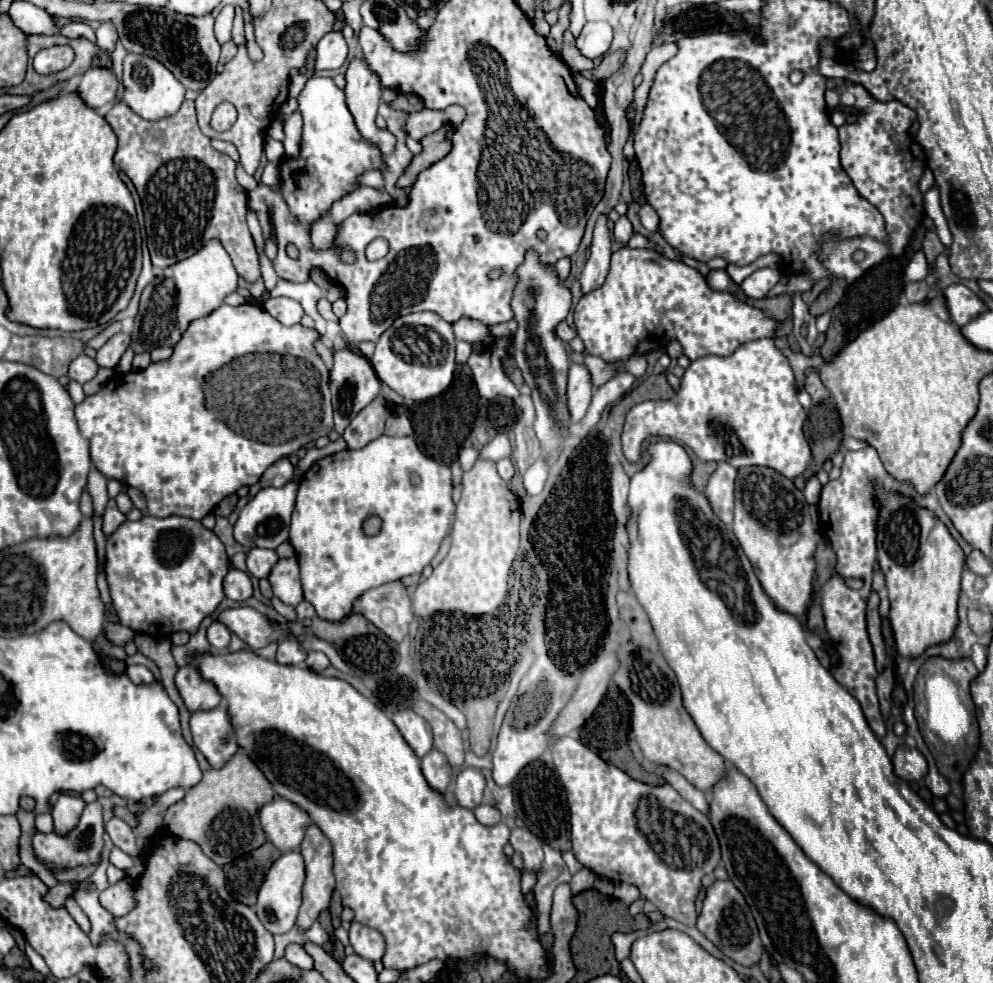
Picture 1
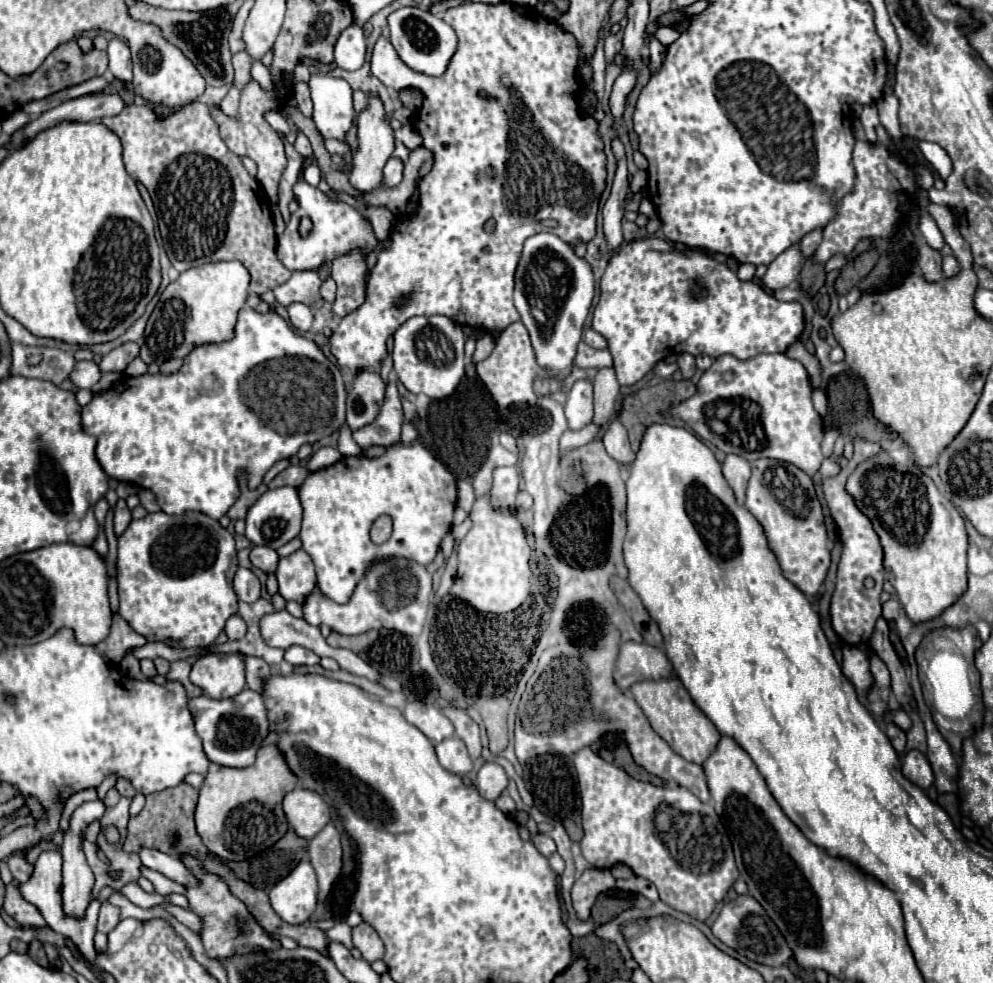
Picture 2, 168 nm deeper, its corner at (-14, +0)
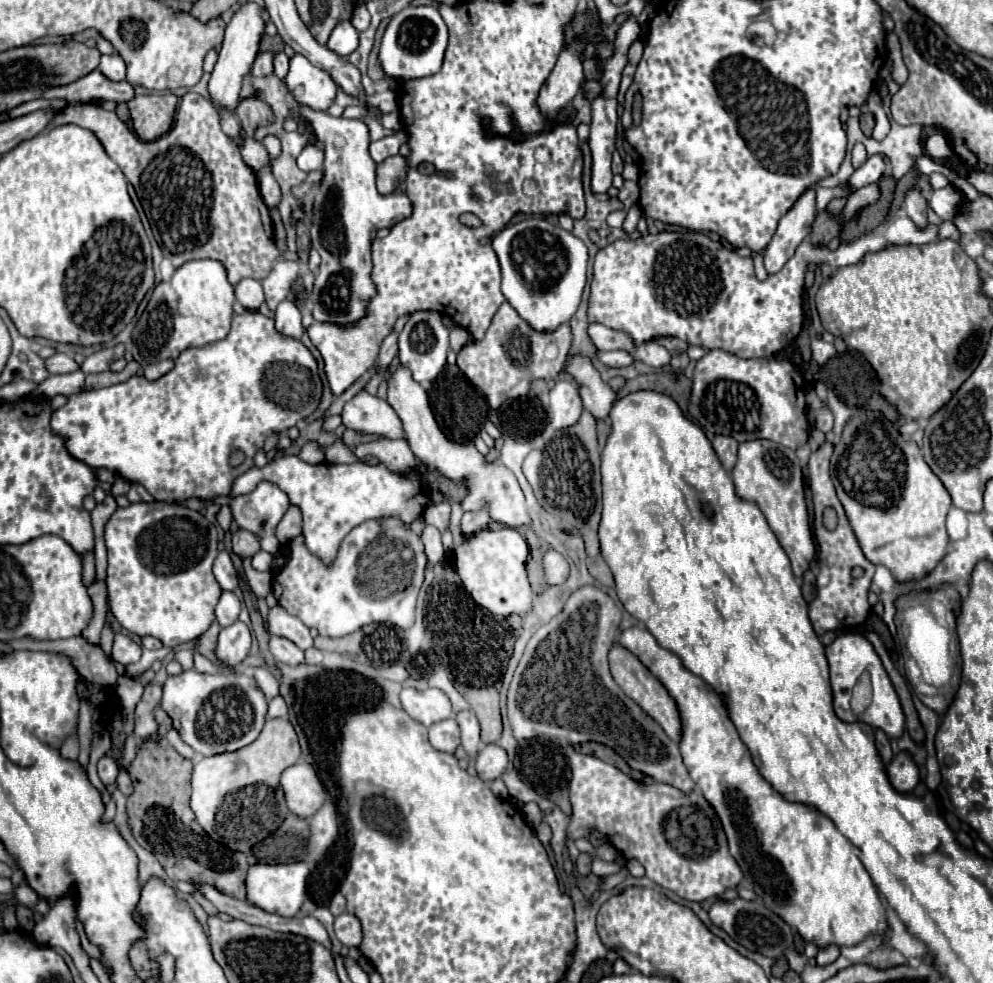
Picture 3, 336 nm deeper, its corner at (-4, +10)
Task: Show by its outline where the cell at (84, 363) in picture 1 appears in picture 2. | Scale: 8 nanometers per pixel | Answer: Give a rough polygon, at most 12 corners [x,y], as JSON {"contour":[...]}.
{"contour":[[78,361],[70,381],[78,389],[90,389],[102,373],[92,361]]}

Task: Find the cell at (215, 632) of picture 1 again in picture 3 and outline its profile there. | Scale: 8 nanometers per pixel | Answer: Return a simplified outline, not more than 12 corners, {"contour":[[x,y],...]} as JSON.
{"contour":[[224,591],[216,605],[216,621],[228,627],[240,615],[240,601]]}

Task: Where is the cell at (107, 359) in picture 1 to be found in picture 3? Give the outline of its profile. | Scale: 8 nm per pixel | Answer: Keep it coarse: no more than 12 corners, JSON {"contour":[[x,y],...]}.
{"contour":[[124,345],[104,347],[82,363],[84,373],[102,373],[124,357]]}

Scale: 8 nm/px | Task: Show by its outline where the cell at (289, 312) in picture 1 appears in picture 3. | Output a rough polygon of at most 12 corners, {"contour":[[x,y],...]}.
{"contour":[[294,301],[276,307],[276,329],[300,339],[302,315]]}

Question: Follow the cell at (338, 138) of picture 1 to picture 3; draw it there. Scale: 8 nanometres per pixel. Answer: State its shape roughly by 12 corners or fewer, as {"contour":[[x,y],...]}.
{"contour":[[298,53],[286,87],[298,103],[326,111],[338,91],[324,69]]}

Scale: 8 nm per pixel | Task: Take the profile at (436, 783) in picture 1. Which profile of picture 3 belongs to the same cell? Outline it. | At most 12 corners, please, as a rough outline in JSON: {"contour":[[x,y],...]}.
{"contour":[[454,719],[434,723],[430,743],[434,749],[454,753],[460,731]]}

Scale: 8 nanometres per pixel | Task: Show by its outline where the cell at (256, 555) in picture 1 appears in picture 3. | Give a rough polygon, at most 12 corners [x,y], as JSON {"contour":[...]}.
{"contour":[[238,529],[232,535],[232,553],[252,557],[260,551],[254,533]]}

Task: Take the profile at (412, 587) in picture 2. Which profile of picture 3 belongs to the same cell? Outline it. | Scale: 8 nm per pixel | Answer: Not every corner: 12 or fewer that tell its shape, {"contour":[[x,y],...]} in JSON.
{"contour":[[366,521],[332,567],[292,539],[274,595],[306,627],[344,637],[412,627],[420,537]]}

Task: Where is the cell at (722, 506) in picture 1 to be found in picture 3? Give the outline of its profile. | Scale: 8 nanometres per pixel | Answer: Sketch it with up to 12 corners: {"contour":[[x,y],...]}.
{"contour":[[716,435],[712,447],[730,473],[736,463],[738,443]]}

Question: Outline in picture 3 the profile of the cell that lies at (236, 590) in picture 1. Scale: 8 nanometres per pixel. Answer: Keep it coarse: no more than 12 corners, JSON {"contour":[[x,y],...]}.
{"contour":[[228,551],[214,561],[214,577],[222,589],[238,589],[238,573]]}

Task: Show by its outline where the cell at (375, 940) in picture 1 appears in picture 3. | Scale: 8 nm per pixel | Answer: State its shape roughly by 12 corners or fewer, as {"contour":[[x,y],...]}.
{"contour":[[336,917],[334,931],[340,943],[358,947],[364,937],[358,917]]}

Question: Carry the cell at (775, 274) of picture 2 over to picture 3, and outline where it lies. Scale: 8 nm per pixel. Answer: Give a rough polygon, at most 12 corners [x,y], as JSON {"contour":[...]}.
{"contour":[[814,189],[780,219],[764,249],[764,267],[778,273],[810,235]]}

